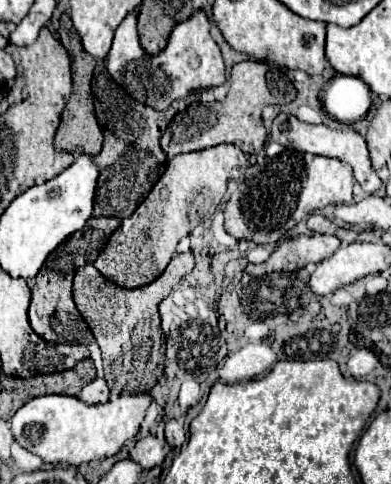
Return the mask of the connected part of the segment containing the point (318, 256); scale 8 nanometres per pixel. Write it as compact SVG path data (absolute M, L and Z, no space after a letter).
M297 235L279 243L265 263L249 263L245 271L253 277L273 271L297 271L307 263L319 263L331 257L339 247L341 241L335 235Z

